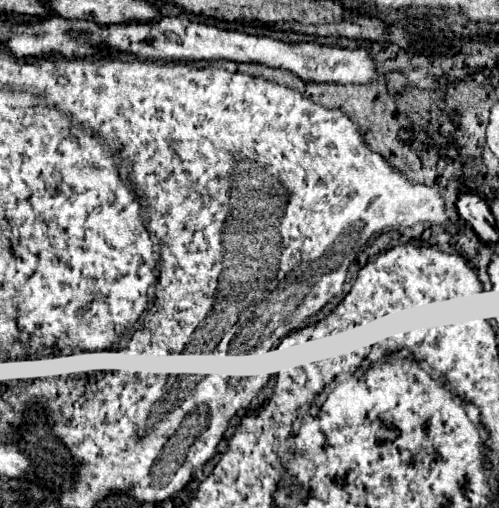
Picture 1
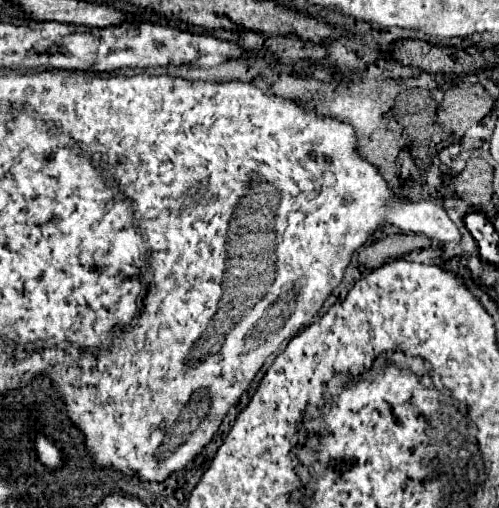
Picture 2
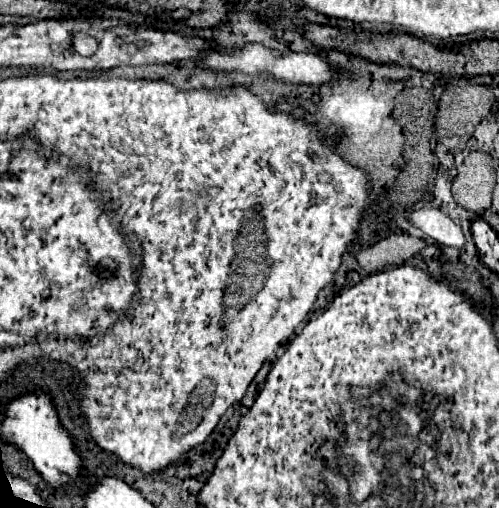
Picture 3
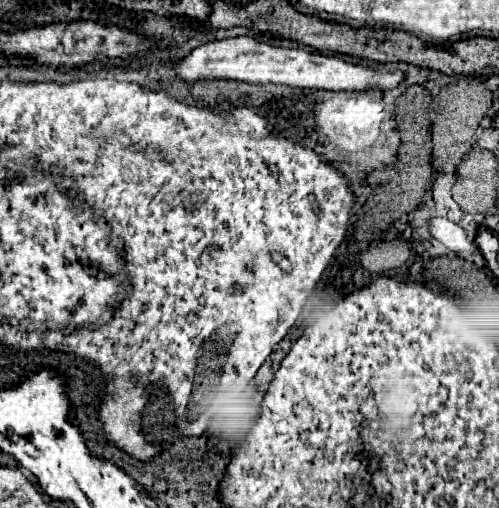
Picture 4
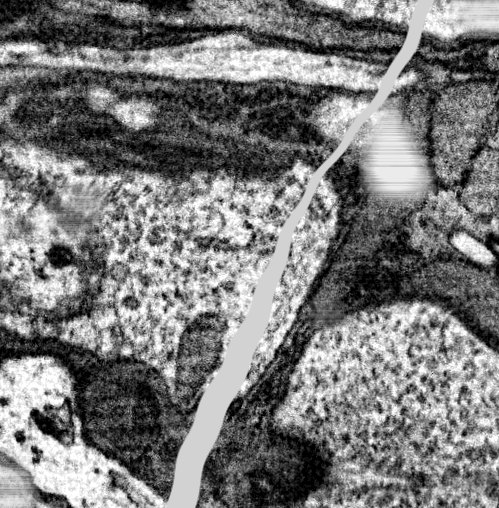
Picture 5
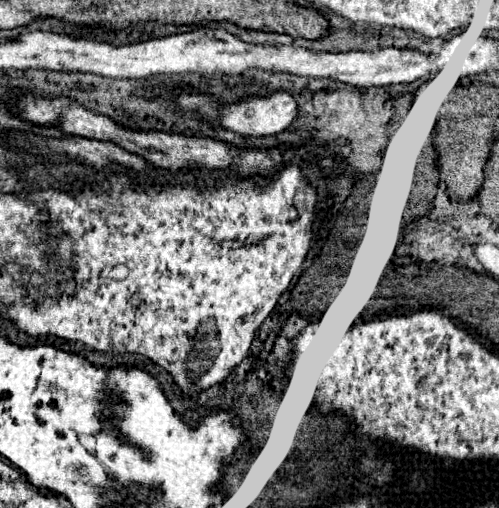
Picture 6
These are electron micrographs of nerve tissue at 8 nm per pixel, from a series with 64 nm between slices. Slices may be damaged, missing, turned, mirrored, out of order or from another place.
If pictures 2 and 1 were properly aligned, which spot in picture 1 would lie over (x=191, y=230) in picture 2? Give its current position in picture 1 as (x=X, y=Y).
(x=190, y=226)

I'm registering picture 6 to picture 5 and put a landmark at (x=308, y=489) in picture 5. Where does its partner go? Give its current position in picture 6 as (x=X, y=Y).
(x=315, y=493)

